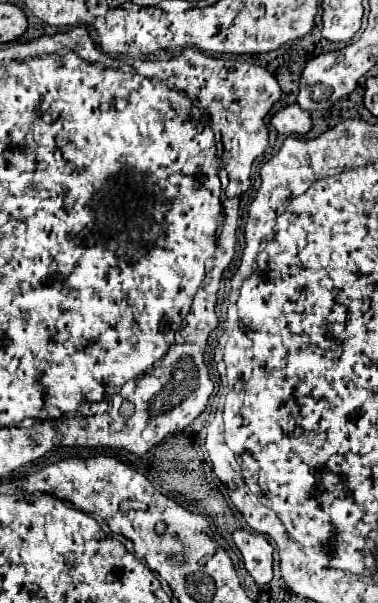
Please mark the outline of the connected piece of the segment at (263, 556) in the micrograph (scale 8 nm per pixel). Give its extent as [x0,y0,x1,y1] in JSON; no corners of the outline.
[232,530,274,584]

